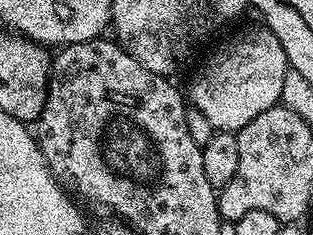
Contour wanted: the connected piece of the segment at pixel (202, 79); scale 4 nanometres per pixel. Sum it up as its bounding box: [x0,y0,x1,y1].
[189,28,287,132]

